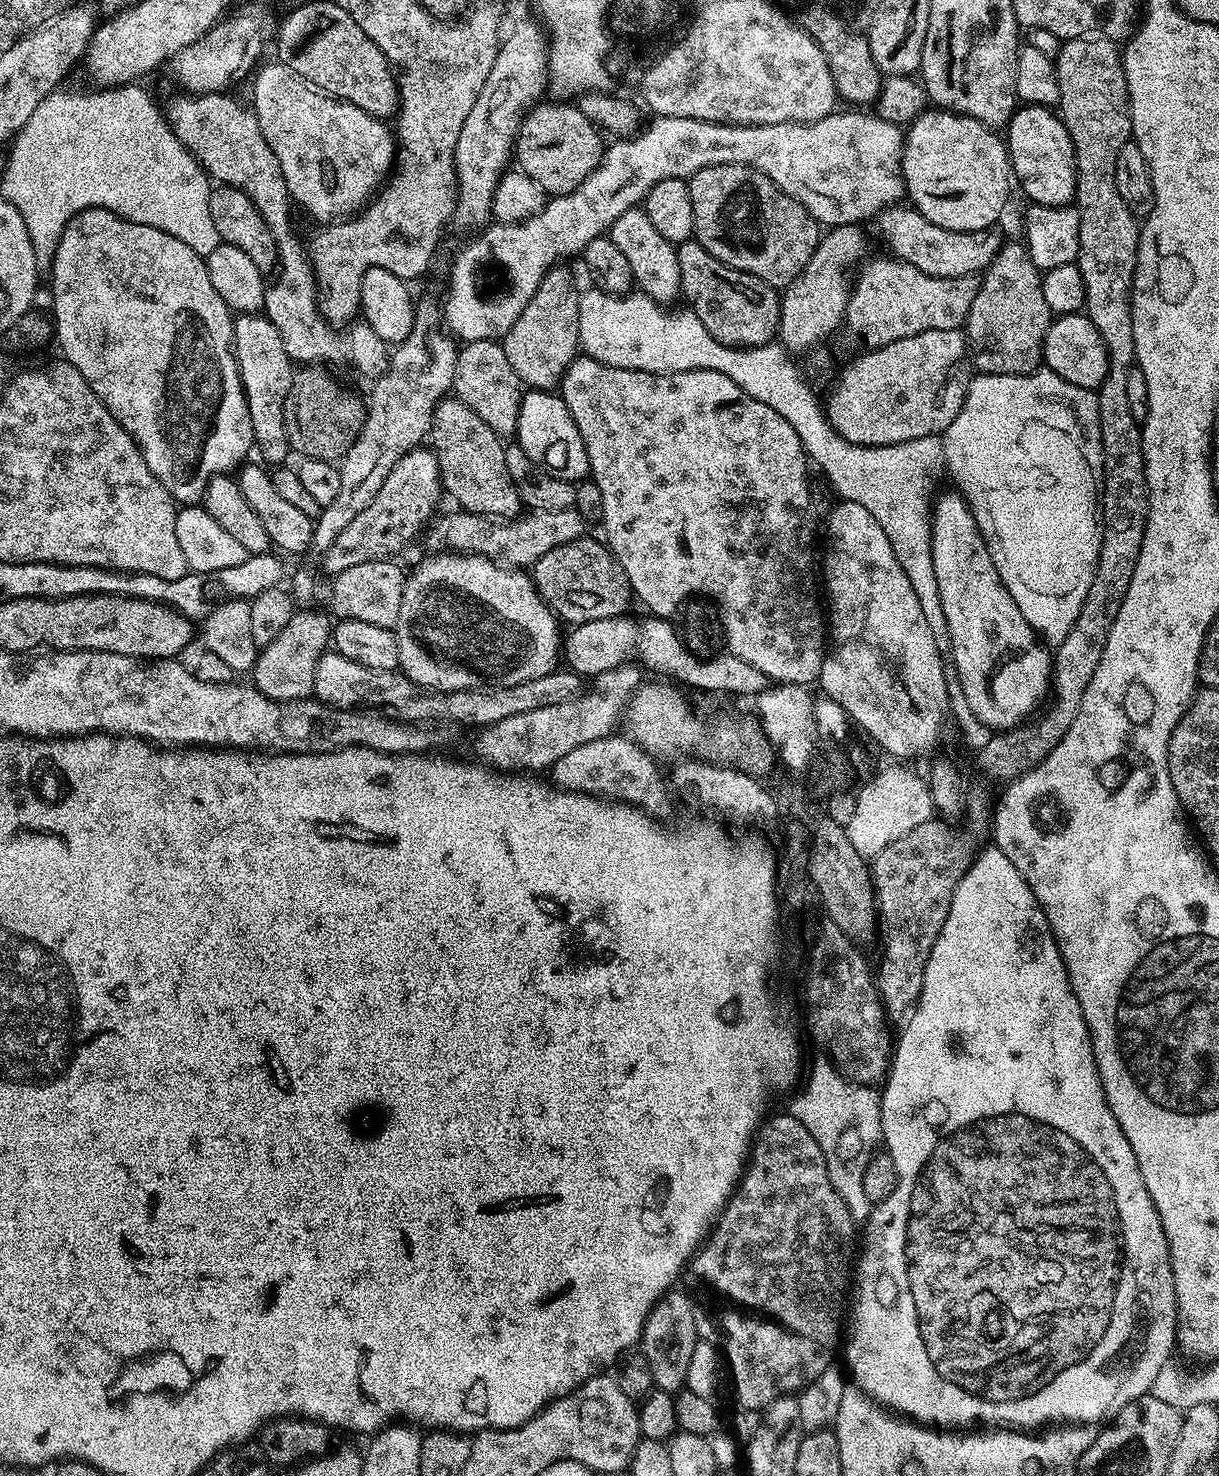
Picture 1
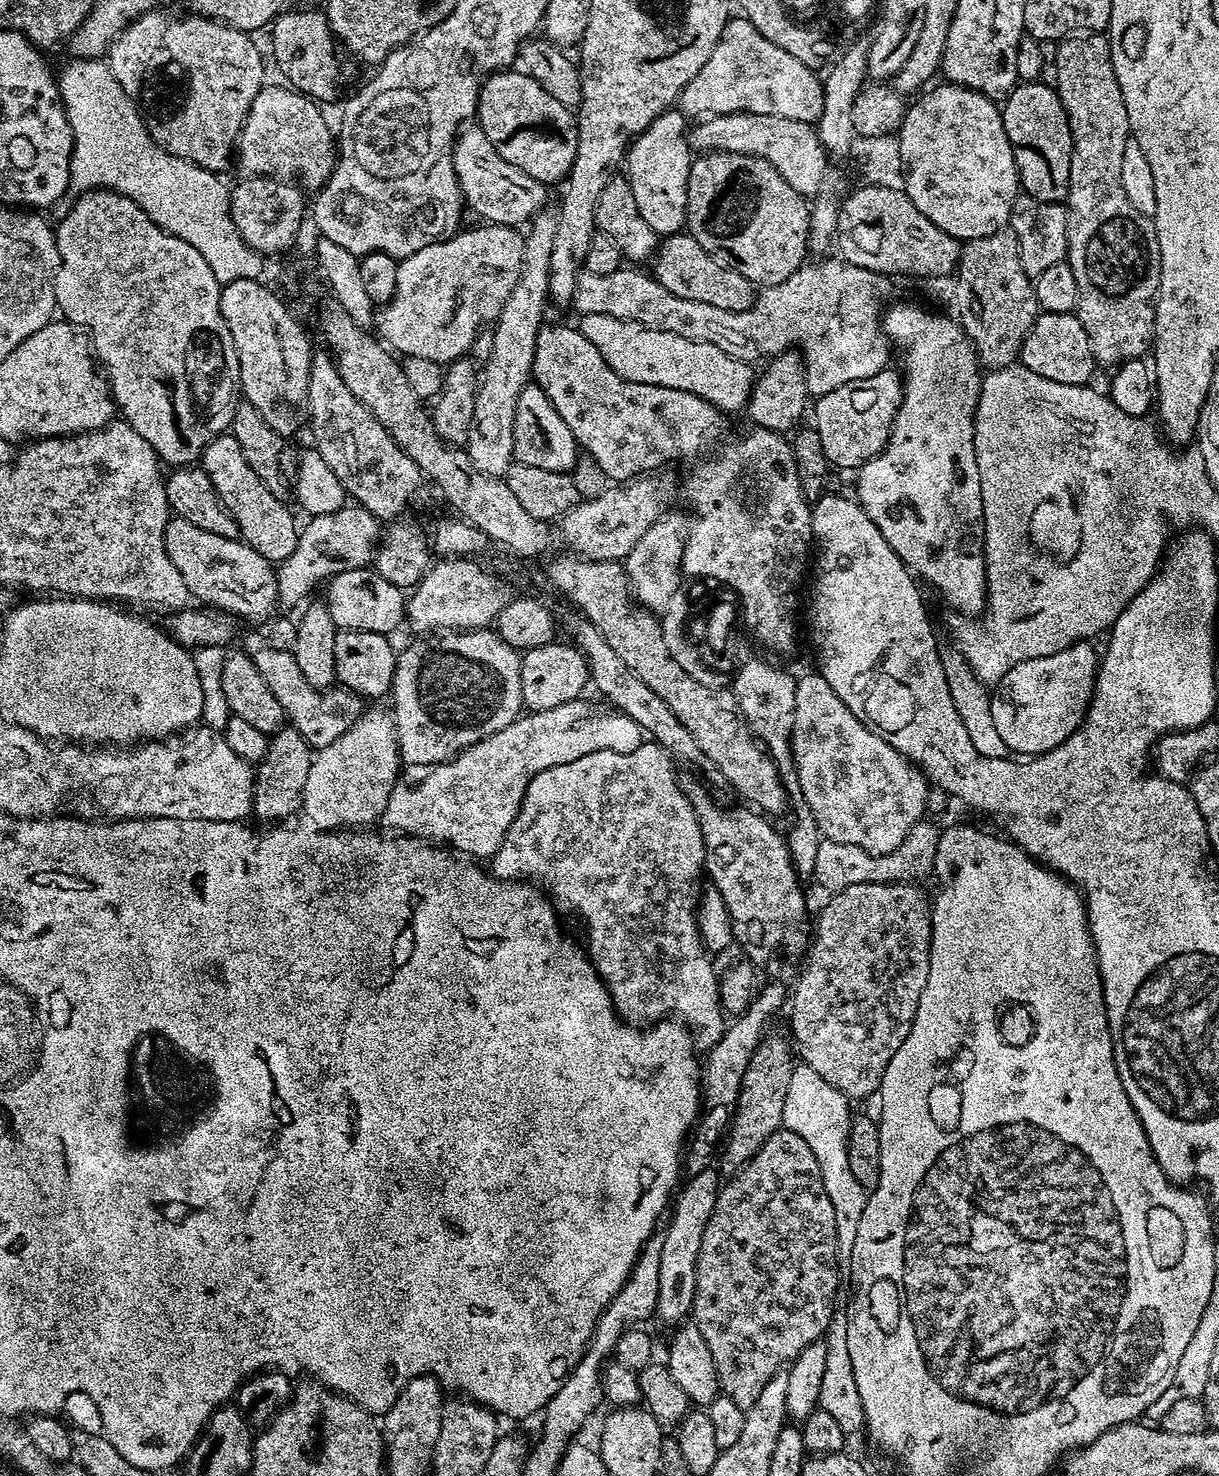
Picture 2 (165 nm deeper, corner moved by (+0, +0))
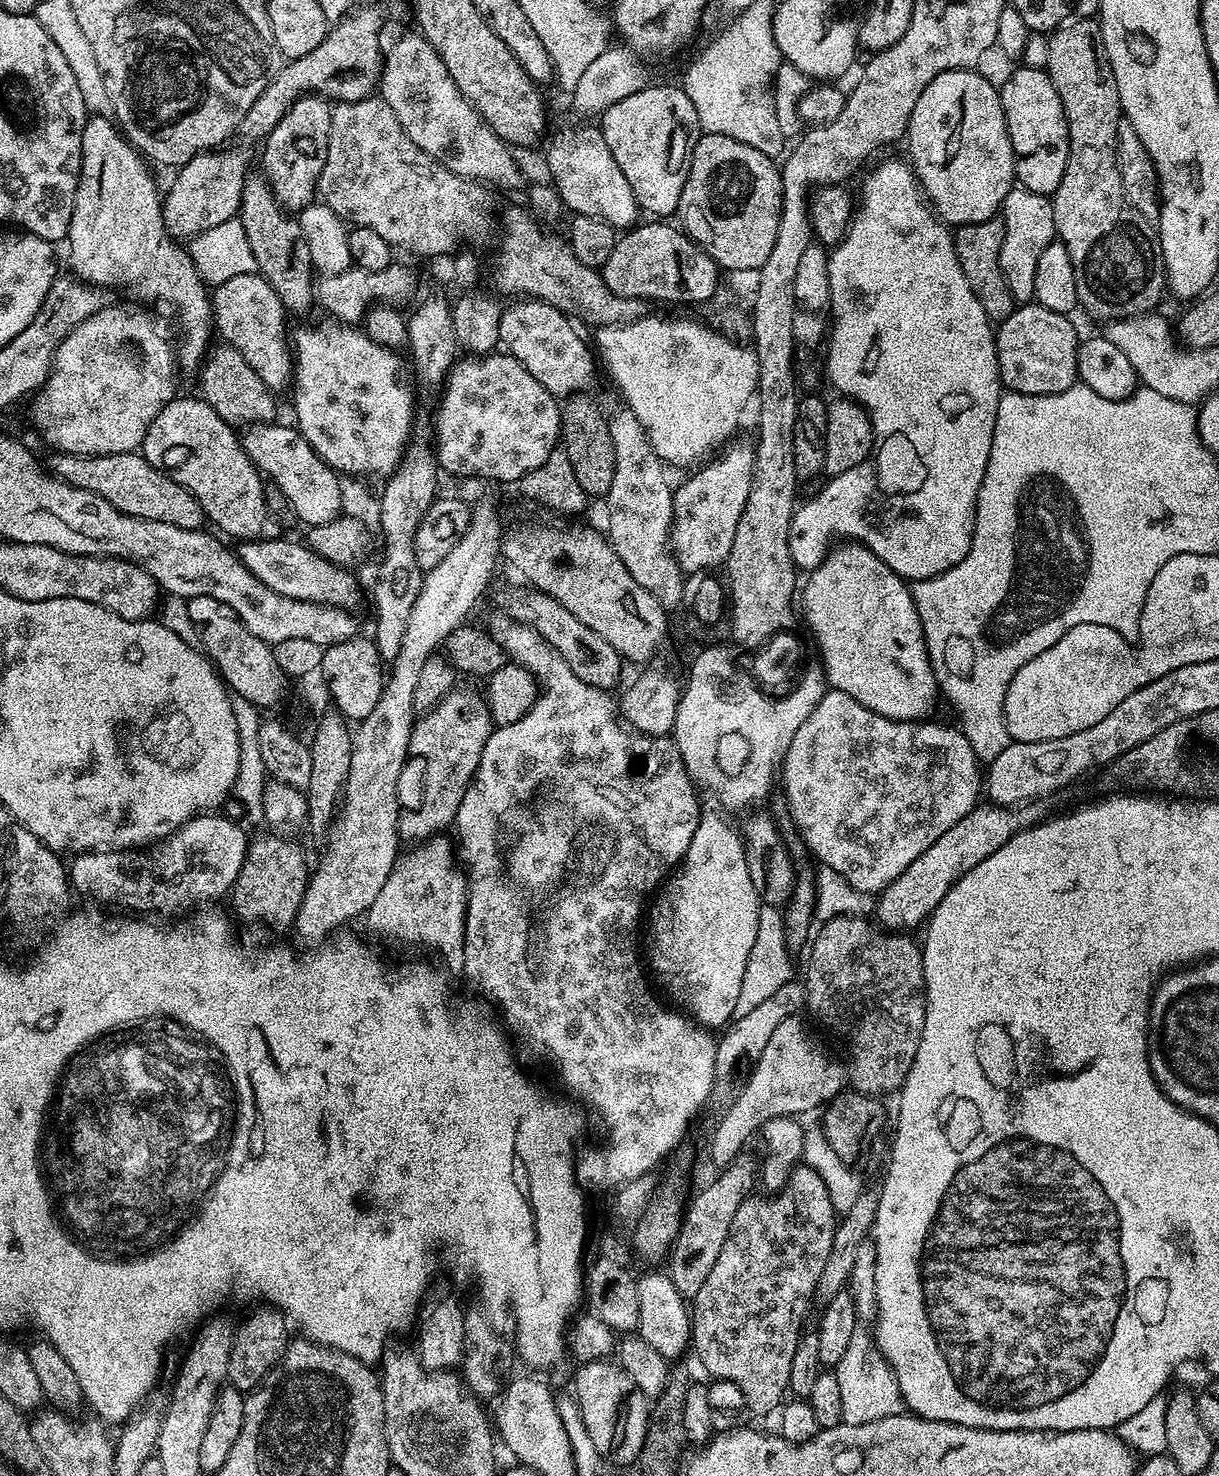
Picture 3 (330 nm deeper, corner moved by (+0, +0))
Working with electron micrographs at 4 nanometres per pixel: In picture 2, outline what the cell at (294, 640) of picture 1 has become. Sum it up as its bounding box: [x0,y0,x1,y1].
[252,726,314,822]

